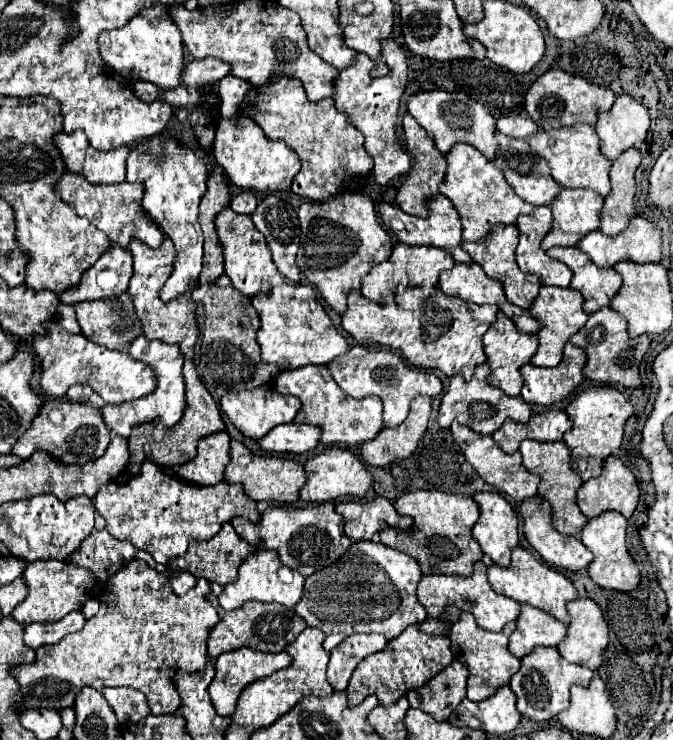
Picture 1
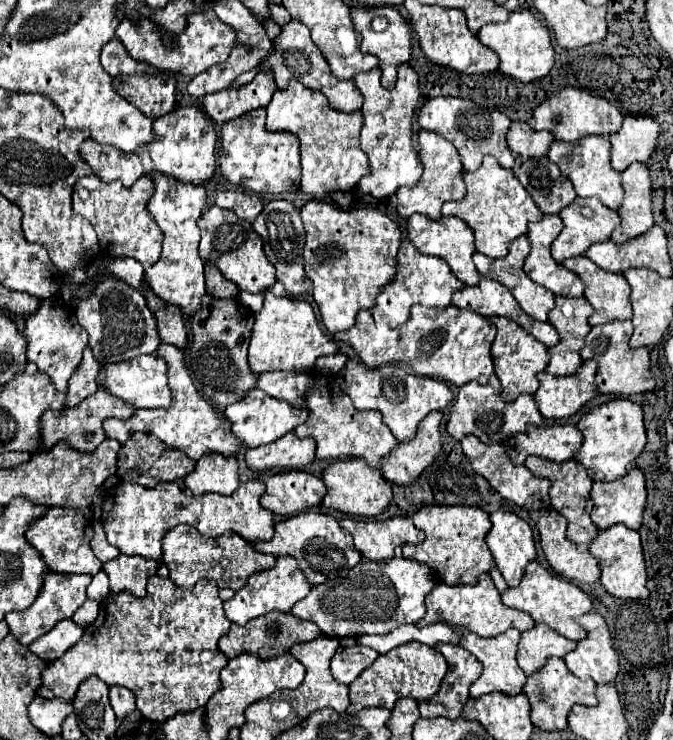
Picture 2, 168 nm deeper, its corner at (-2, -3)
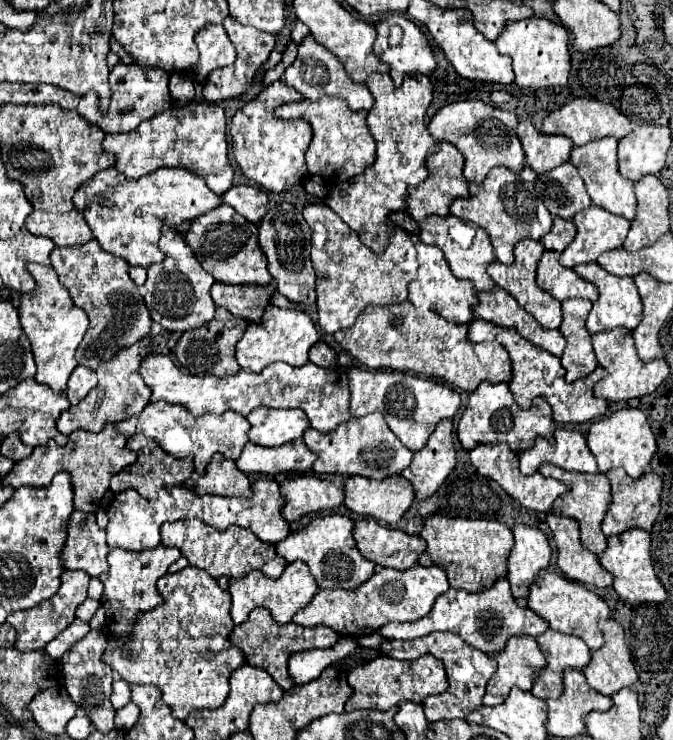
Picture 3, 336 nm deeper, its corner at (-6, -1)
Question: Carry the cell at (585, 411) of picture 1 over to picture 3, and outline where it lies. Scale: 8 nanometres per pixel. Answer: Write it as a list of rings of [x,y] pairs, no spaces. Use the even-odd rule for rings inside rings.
[[[636,407],[618,409],[610,417],[604,417],[600,421],[592,423],[586,439],[588,439],[588,447],[590,447],[592,455],[596,457],[600,473],[606,473],[614,467],[622,467],[634,479],[638,479],[646,471],[646,467],[656,451],[656,439],[650,431],[646,415]]]

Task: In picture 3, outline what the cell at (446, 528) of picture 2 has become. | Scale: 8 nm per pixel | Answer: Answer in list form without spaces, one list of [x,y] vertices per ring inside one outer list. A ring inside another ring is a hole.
[[[440,513],[428,515],[420,535],[426,539],[426,551],[420,555],[420,565],[438,565],[446,571],[450,587],[466,591],[484,591],[496,579],[506,577],[506,559],[514,545],[508,525],[492,519],[460,519]]]

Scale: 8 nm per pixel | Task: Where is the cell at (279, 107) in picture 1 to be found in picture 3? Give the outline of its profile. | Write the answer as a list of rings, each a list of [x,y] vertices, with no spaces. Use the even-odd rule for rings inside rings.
[[[324,95],[318,101],[292,101],[276,107],[278,119],[306,119],[312,127],[312,141],[306,149],[305,160],[310,175],[320,175],[326,183],[344,183],[372,165],[376,143],[366,127],[366,111],[352,111],[344,99]]]

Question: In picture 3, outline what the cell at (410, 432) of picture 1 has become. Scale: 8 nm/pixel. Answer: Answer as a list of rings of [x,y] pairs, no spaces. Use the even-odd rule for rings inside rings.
[[[442,419],[428,443],[414,453],[412,463],[400,473],[412,483],[416,499],[428,499],[446,481],[456,465],[456,453],[452,445],[452,421]]]

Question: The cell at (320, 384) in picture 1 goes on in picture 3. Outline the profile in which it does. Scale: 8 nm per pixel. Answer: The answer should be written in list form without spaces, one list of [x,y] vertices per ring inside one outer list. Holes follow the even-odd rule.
[[[370,413],[364,417],[352,417],[340,423],[330,433],[320,433],[312,427],[304,431],[304,441],[308,449],[318,453],[312,469],[316,473],[340,473],[340,475],[366,475],[370,479],[384,479],[388,475],[398,475],[412,461],[412,451],[406,449],[400,439],[390,431],[382,413]]]

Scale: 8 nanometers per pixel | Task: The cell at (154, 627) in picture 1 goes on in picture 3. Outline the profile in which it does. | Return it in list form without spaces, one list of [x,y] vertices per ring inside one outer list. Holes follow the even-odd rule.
[[[186,567],[186,569],[178,571],[178,573],[168,573],[168,575],[164,575],[164,577],[158,581],[158,591],[160,591],[160,593],[168,593],[168,595],[164,595],[164,603],[160,603],[158,607],[154,607],[154,609],[150,609],[150,611],[146,611],[146,613],[136,615],[136,621],[134,621],[134,627],[132,627],[130,637],[118,637],[118,639],[114,639],[114,635],[110,633],[110,635],[108,635],[108,645],[106,645],[104,653],[102,653],[102,657],[104,657],[102,661],[104,661],[106,665],[110,665],[112,671],[116,671],[116,673],[118,673],[124,681],[128,681],[128,683],[134,683],[134,685],[154,685],[154,687],[158,687],[160,693],[162,693],[164,705],[168,705],[168,707],[172,709],[172,715],[174,715],[176,719],[184,719],[186,713],[190,713],[192,709],[214,709],[214,707],[220,707],[220,705],[224,703],[224,699],[228,697],[228,691],[230,691],[230,683],[228,683],[230,673],[232,673],[234,669],[238,669],[240,665],[246,663],[246,661],[244,661],[244,655],[240,653],[240,649],[236,649],[236,645],[230,643],[230,633],[232,633],[232,629],[234,629],[234,623],[232,623],[232,619],[230,619],[230,593],[228,593],[228,591],[222,591],[222,589],[218,587],[218,581],[216,581],[208,571],[196,569],[196,567]]]

